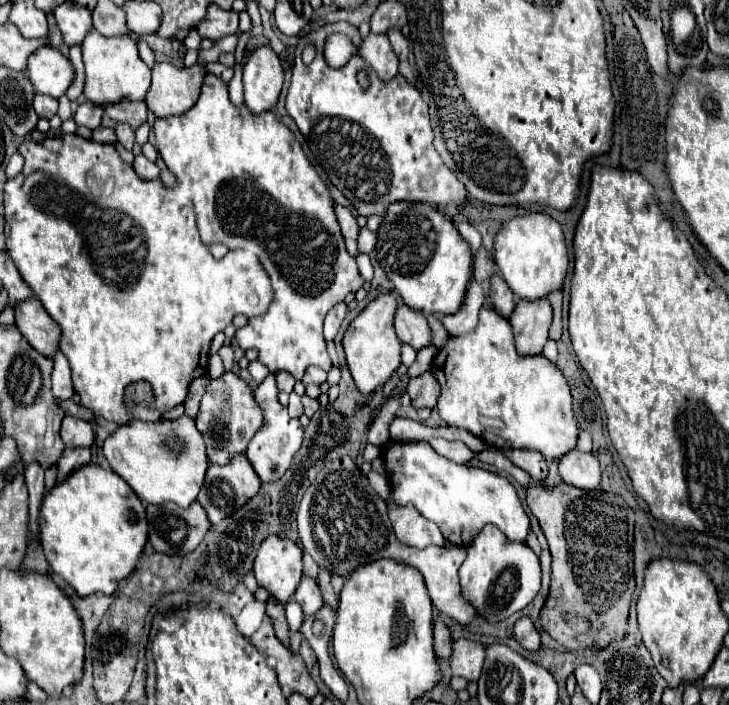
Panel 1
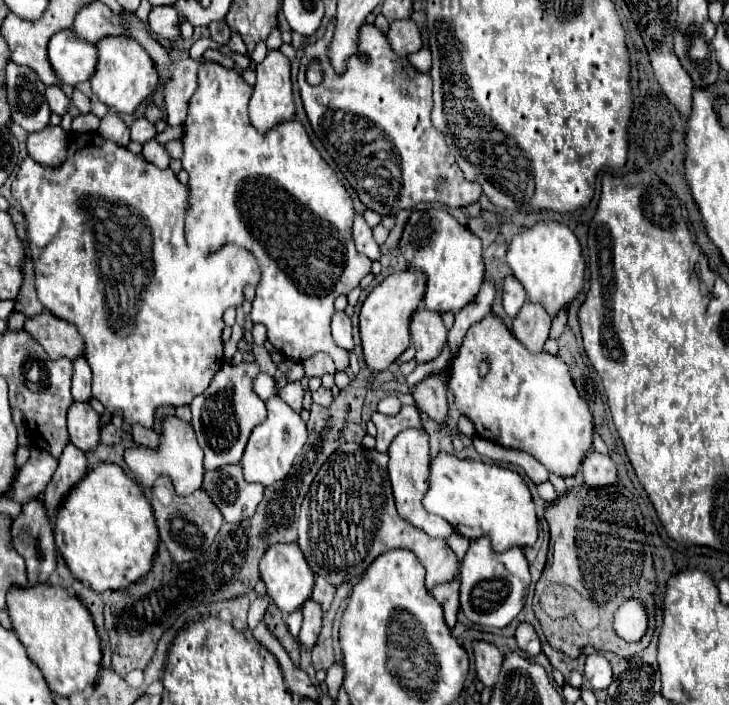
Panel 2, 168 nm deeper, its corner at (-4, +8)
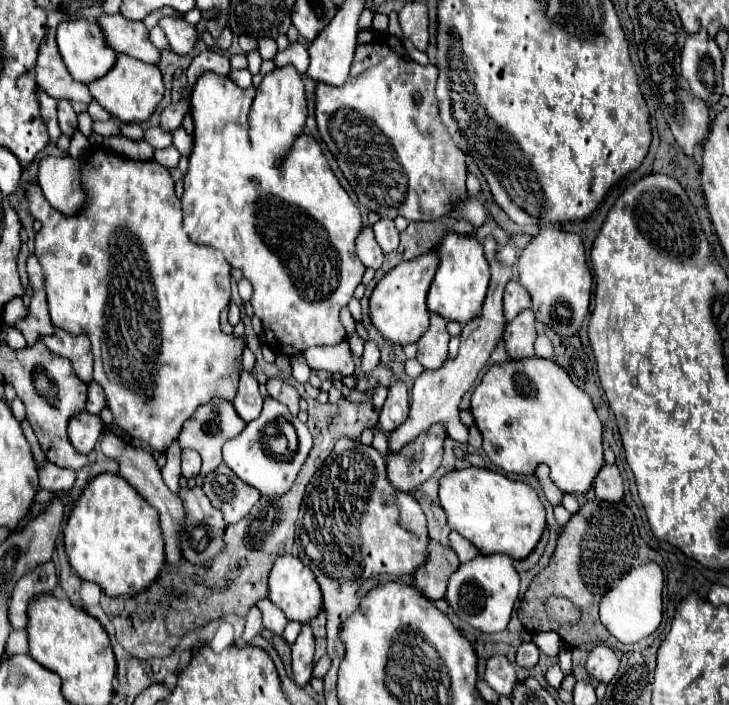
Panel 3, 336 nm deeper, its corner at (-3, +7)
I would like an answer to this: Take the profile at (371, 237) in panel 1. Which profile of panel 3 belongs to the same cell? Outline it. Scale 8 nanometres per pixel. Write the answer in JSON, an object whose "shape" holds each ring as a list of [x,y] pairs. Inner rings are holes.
{"shape":[[[379,219],[373,225],[373,231],[375,231],[379,247],[385,253],[391,253],[391,251],[395,251],[399,247],[399,231],[395,229],[395,223],[391,219]]]}

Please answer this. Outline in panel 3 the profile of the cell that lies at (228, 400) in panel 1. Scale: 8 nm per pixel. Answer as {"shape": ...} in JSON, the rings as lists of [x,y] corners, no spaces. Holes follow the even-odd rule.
{"shape":[[[211,401],[207,405],[201,405],[195,413],[195,417],[191,421],[185,423],[181,435],[179,435],[179,447],[181,451],[183,449],[195,449],[201,459],[203,459],[203,465],[201,465],[201,475],[205,477],[207,473],[215,471],[217,465],[223,463],[223,455],[221,455],[221,447],[225,441],[237,437],[245,427],[245,421],[235,413],[233,409],[233,403],[227,403],[227,401]]]}

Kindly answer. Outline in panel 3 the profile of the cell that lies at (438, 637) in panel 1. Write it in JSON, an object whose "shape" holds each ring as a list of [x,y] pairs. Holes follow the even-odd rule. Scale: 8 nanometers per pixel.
{"shape":[[[429,539],[427,561],[415,569],[415,585],[429,599],[441,599],[447,589],[451,573],[459,567],[459,559],[451,547],[443,547]]]}

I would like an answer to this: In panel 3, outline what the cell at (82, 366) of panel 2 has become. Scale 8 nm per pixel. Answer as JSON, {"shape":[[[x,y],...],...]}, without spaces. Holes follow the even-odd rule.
{"shape":[[[93,381],[89,383],[89,393],[87,393],[87,411],[89,413],[99,413],[103,407],[107,407],[107,399],[103,389]]]}

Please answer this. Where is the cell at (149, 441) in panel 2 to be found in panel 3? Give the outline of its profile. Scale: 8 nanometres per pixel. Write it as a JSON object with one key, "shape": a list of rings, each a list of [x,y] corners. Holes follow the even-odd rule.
{"shape":[[[185,449],[185,453],[181,453],[181,465],[183,465],[183,477],[185,479],[193,479],[193,477],[199,475],[201,457],[195,451]]]}

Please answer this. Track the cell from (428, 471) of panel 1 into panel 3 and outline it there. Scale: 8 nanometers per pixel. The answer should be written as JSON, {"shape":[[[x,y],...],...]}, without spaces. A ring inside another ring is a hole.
{"shape":[[[481,467],[451,471],[441,479],[439,499],[447,513],[449,527],[459,531],[483,553],[503,553],[511,559],[525,559],[545,531],[545,509],[535,489],[497,471]]]}

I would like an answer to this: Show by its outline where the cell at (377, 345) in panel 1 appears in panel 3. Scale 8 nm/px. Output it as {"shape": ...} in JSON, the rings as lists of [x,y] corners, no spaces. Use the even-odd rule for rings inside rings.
{"shape":[[[429,251],[421,257],[399,263],[373,289],[371,317],[373,317],[375,327],[391,343],[401,343],[401,345],[415,343],[423,335],[423,331],[427,329],[429,309],[427,309],[425,299],[427,299],[427,289],[433,281],[433,275],[435,275],[437,267],[439,267],[439,255],[435,251]]]}

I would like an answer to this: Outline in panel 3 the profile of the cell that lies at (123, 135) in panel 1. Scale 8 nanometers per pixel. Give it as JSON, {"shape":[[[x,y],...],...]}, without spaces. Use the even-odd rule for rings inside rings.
{"shape":[[[149,127],[145,131],[145,141],[149,145],[153,145],[155,149],[163,149],[163,147],[169,147],[173,141],[171,141],[171,133],[169,131],[163,131],[161,127]]]}

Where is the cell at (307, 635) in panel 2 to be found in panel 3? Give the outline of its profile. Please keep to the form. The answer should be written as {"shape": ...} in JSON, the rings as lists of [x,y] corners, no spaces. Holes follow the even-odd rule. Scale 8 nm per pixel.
{"shape":[[[303,625],[301,635],[297,637],[291,649],[293,649],[293,679],[299,687],[305,687],[305,683],[309,683],[313,673],[315,639],[311,633],[311,625]]]}

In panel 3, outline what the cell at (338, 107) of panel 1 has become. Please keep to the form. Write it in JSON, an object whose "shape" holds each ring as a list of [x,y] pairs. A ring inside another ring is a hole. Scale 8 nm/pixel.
{"shape":[[[375,31],[359,33],[355,59],[347,83],[331,87],[317,83],[317,127],[321,139],[333,153],[345,179],[359,197],[359,203],[381,217],[405,217],[407,221],[435,221],[451,209],[451,197],[465,191],[465,153],[453,143],[447,133],[435,97],[437,83],[435,65],[419,65],[409,59],[403,43],[393,35],[379,35]],[[413,91],[423,95],[421,103],[413,103]]]}

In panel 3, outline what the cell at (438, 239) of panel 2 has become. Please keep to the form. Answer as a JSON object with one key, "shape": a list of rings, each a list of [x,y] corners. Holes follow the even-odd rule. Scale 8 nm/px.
{"shape":[[[447,233],[445,239],[439,243],[437,253],[441,257],[441,263],[435,273],[433,287],[427,295],[427,307],[431,313],[437,313],[447,321],[465,325],[467,321],[479,317],[479,309],[489,285],[489,263],[483,257],[483,245],[473,237]]]}

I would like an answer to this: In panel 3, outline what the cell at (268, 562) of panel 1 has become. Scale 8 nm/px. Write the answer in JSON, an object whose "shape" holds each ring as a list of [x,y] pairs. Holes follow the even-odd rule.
{"shape":[[[283,555],[275,561],[271,573],[269,573],[269,599],[285,613],[289,621],[297,623],[309,623],[313,617],[319,615],[323,607],[323,597],[319,583],[315,581],[315,575],[307,571],[307,567],[299,561],[299,557]]]}

